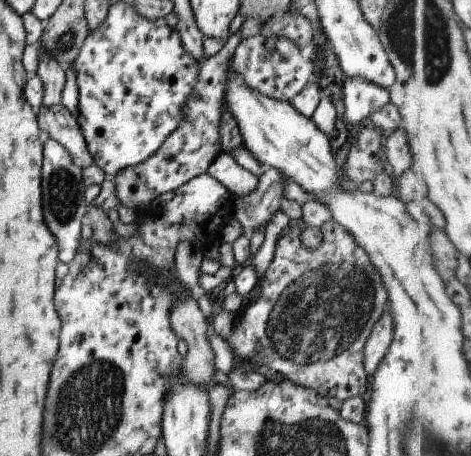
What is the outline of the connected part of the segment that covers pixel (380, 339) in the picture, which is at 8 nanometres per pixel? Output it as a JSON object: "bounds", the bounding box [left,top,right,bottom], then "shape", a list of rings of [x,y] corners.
{"bounds":[364,309,392,376],"shape":[[[387,309],[374,324],[364,347],[364,368],[370,376],[382,362],[390,342],[392,342],[392,314]]]}

